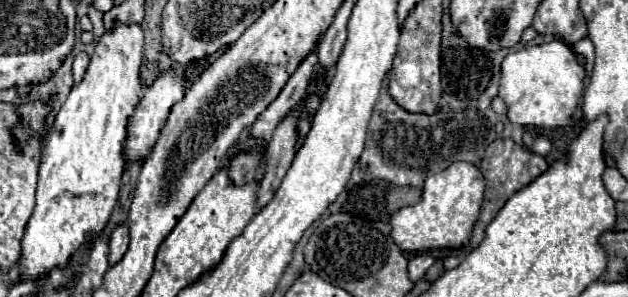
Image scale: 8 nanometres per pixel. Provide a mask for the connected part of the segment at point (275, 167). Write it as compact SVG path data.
M297 107L289 111L289 115L285 115L285 119L277 125L277 131L273 131L273 139L267 151L269 165L257 195L259 207L265 207L273 199L277 187L281 185L281 179L291 167L295 151L297 151Z

